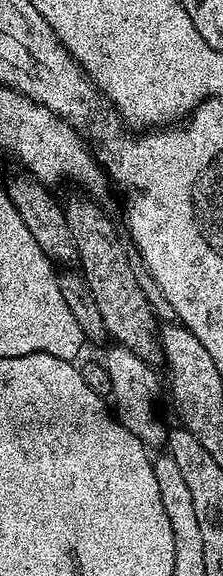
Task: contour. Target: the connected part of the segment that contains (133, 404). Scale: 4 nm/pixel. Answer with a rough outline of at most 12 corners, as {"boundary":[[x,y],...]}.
{"boundary":[[128,347],[102,356],[120,424],[149,448],[163,448],[153,364]]}

